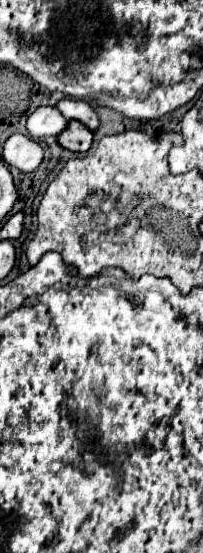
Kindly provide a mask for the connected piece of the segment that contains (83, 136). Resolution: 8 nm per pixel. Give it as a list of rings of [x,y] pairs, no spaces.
[[[70,121],[66,129],[58,135],[58,143],[74,153],[86,153],[92,145],[92,131],[84,129],[78,121]]]

